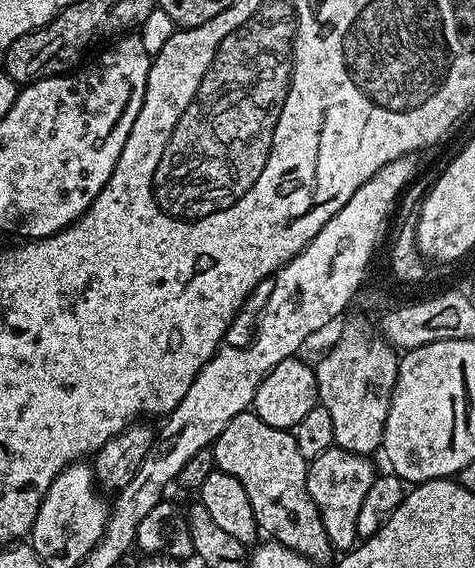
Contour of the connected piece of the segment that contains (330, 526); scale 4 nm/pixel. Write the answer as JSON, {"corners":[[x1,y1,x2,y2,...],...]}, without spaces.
{"corners":[[337,448,309,459,306,467,308,492,320,512,324,532,328,534,328,540,335,551,353,550,359,541,356,516,360,516,360,504,364,504,364,495,368,493,368,488,372,488,376,477,376,469,370,461,369,457]]}

